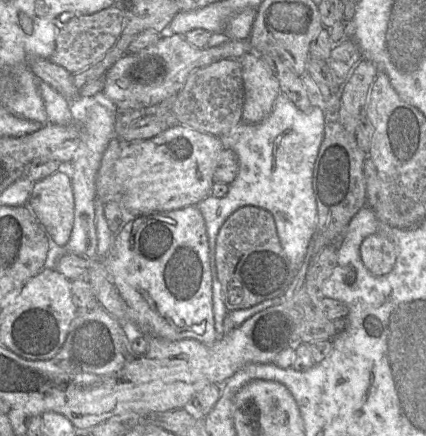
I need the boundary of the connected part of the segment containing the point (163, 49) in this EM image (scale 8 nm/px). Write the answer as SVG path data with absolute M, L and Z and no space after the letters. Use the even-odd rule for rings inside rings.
M184 35L162 36L154 45L138 53L126 54L116 61L103 76L103 95L114 103L117 110L152 109L163 100L176 95L185 80L196 69L224 59L239 60L252 48L248 40L230 39L213 48L196 48Z

